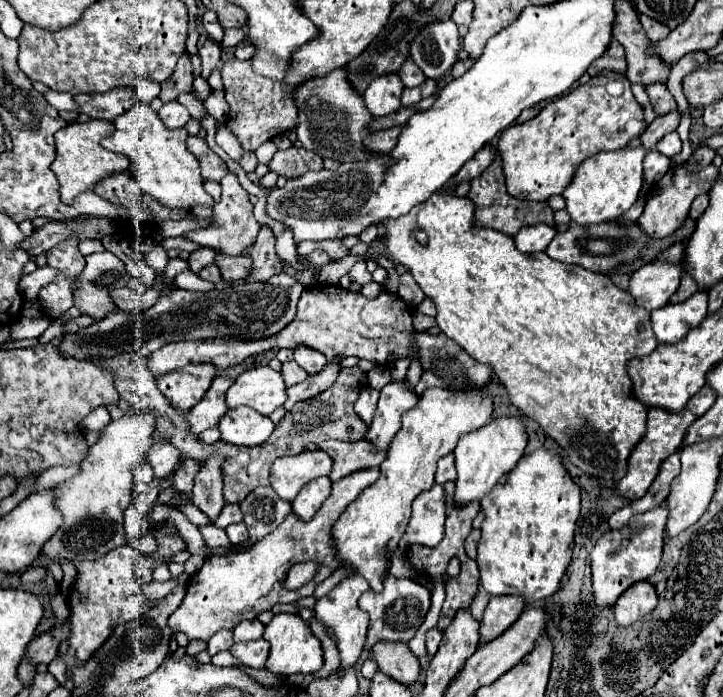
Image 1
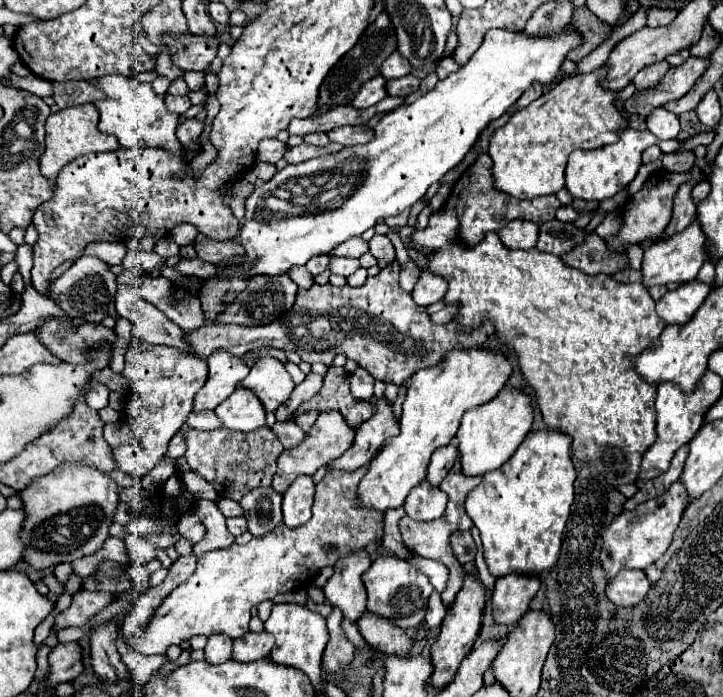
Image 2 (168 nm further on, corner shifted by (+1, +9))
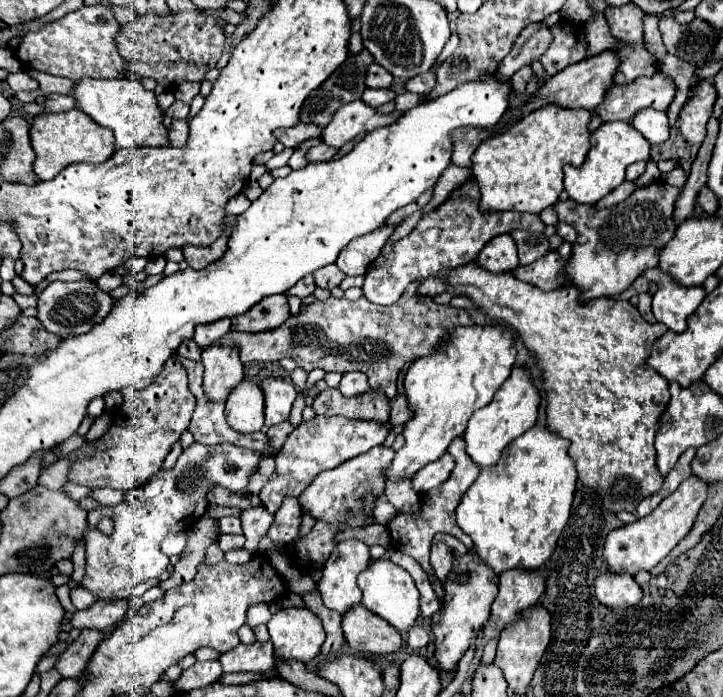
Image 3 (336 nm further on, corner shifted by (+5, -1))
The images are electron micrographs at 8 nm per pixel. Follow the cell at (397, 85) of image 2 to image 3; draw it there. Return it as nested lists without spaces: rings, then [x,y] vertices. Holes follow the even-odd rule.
[[[366,88],[364,92],[362,92],[362,96],[360,96],[368,106],[372,106],[372,108],[378,108],[378,106],[382,106],[382,104],[386,104],[386,102],[390,102],[390,100],[394,100],[396,98],[396,94],[392,92],[392,90],[374,90],[374,88]]]

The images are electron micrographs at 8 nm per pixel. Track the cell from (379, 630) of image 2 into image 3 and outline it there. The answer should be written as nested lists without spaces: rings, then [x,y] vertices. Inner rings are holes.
[[[356,604],[344,612],[342,630],[348,646],[360,654],[396,652],[402,644],[398,630],[390,628],[390,624],[374,616],[374,612],[366,612],[362,604]]]

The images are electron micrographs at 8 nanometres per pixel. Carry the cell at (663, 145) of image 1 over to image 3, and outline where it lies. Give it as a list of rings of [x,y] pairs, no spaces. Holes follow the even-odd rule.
[[[642,108],[640,112],[634,114],[632,126],[650,142],[650,144],[660,144],[668,140],[670,128],[668,128],[668,118],[666,112],[654,110],[654,108]]]

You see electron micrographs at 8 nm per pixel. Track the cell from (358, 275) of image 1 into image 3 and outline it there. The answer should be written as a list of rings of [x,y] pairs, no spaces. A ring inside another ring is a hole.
[[[330,264],[330,266],[322,266],[314,272],[314,280],[316,280],[316,286],[318,288],[326,288],[326,290],[332,290],[336,286],[340,286],[340,282],[344,280],[344,272],[336,266],[336,264]]]

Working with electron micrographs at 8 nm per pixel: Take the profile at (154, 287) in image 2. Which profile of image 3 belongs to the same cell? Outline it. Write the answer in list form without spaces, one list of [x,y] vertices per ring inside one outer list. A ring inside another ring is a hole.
[[[188,340],[186,344],[182,344],[182,348],[178,348],[178,356],[194,360],[194,362],[200,362],[200,352],[202,350],[194,344],[194,340]]]

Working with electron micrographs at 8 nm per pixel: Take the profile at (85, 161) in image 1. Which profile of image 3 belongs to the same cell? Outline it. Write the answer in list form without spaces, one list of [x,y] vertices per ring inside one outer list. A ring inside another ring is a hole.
[[[72,108],[62,114],[42,114],[36,116],[30,126],[30,144],[36,152],[34,172],[38,180],[52,180],[62,168],[74,162],[100,164],[114,154],[114,136],[108,128],[96,124],[82,110]]]

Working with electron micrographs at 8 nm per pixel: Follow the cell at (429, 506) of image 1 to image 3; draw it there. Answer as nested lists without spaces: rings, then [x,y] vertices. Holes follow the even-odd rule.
[[[386,480],[384,494],[396,512],[418,512],[420,496],[412,488],[412,480]]]

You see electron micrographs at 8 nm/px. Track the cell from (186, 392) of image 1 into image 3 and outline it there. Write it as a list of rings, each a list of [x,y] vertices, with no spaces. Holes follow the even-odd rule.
[[[174,356],[164,364],[164,372],[160,372],[148,388],[142,392],[122,390],[122,394],[124,400],[132,404],[128,420],[113,424],[102,438],[94,440],[94,454],[90,458],[72,462],[68,470],[70,482],[88,488],[108,486],[118,490],[132,490],[146,484],[146,480],[162,468],[172,444],[180,438],[192,420],[194,396],[188,392],[186,368]]]

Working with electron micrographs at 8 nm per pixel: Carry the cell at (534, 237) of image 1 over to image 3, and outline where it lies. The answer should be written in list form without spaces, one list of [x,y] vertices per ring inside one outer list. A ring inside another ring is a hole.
[[[502,234],[492,238],[482,252],[478,254],[478,266],[486,268],[488,272],[508,272],[510,268],[518,266],[518,252],[514,248],[514,240],[510,234]]]

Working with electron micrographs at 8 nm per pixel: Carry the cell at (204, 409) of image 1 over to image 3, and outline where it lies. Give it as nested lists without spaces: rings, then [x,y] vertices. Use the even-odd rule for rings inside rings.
[[[214,344],[202,350],[204,388],[212,400],[226,400],[230,390],[244,378],[244,366],[236,346]]]

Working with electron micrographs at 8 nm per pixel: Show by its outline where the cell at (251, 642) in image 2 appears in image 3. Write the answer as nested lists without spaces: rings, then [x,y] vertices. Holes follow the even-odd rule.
[[[254,642],[254,644],[238,644],[236,648],[224,652],[220,656],[220,664],[224,672],[266,672],[274,666],[274,650],[270,642]]]

